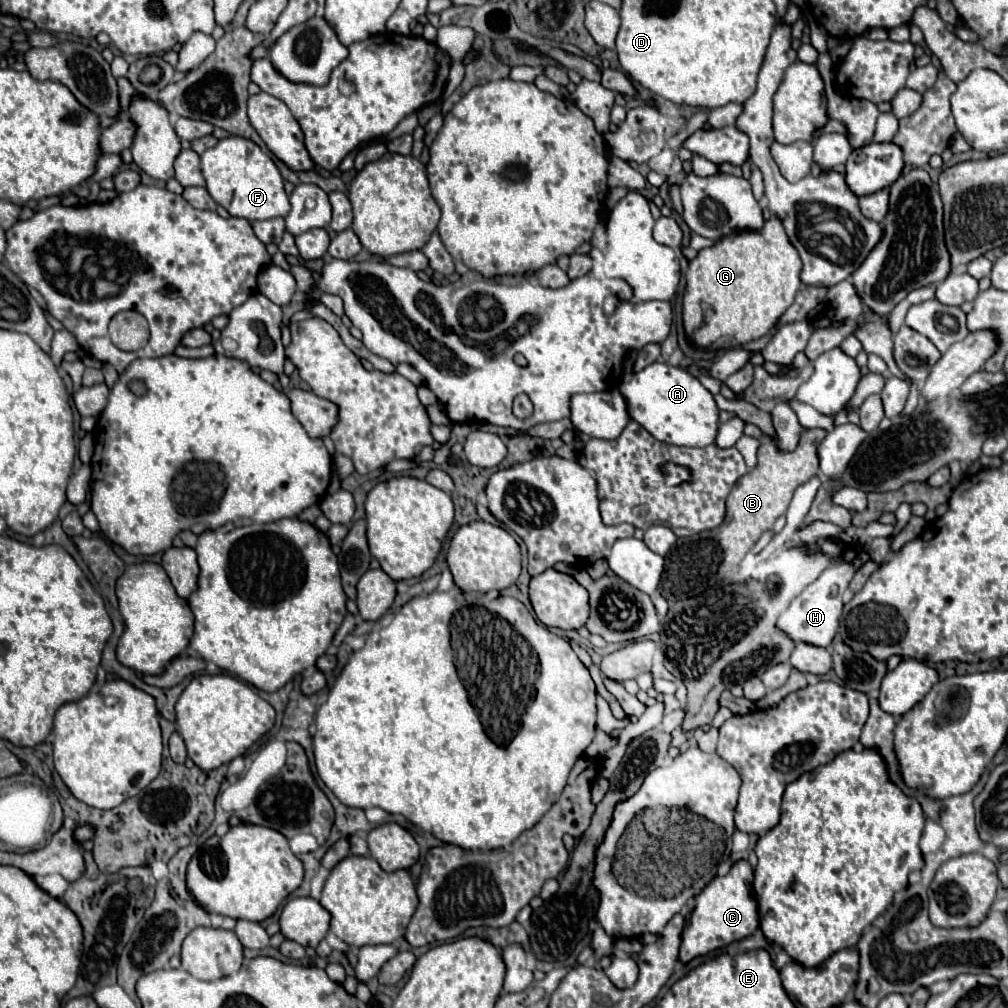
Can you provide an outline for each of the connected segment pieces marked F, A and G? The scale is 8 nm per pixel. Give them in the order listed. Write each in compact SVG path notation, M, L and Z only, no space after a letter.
M228 136L220 140L214 148L200 156L200 168L206 178L206 190L216 204L224 206L230 216L254 220L268 220L276 216L286 216L290 210L288 196L284 192L284 180L280 170L268 154L260 150L252 140L240 136Z
M654 362L620 382L620 394L626 400L628 414L656 440L674 446L708 446L718 432L718 406L712 394L684 368Z
M776 216L764 222L762 232L744 230L728 234L722 238L722 242L718 240L710 248L702 248L686 270L682 318L688 338L700 348L712 348L718 342L718 348L724 350L762 338L794 302L794 296L800 288L800 270L800 254L796 254L796 248L792 246L792 242L788 242L788 234L784 234L784 226Z

